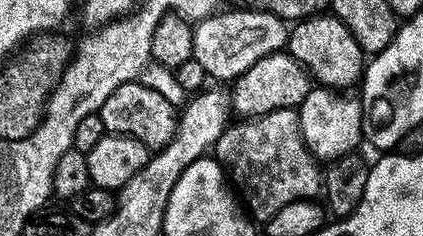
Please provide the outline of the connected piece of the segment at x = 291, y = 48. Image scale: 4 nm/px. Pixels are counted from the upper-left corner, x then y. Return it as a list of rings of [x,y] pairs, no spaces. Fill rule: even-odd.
[[[309,16],[308,19],[299,21],[288,33],[286,51],[307,70],[319,87],[331,88],[344,94],[363,81],[366,71],[364,51],[362,46],[358,46],[358,38],[354,38],[354,34],[346,30],[337,16]]]

